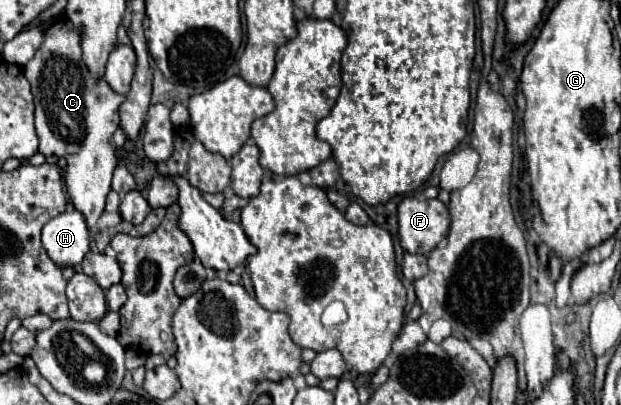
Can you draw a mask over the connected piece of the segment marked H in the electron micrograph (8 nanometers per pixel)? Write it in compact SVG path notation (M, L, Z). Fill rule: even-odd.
M71 208L43 226L43 246L59 266L75 266L89 252L89 228L85 216Z

